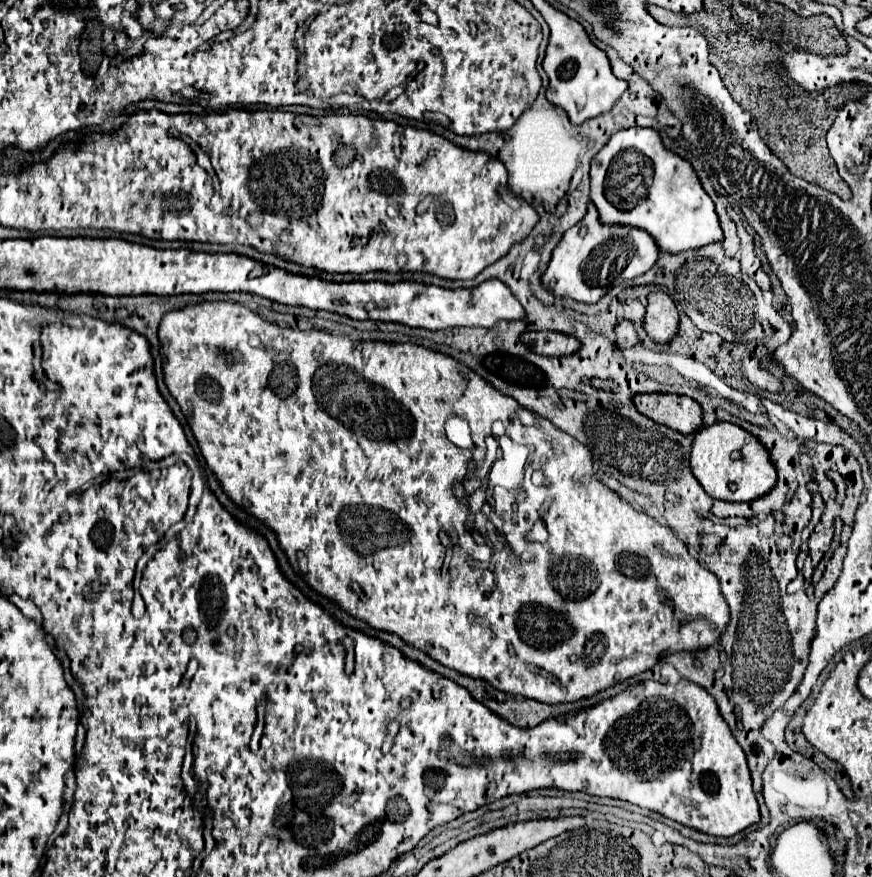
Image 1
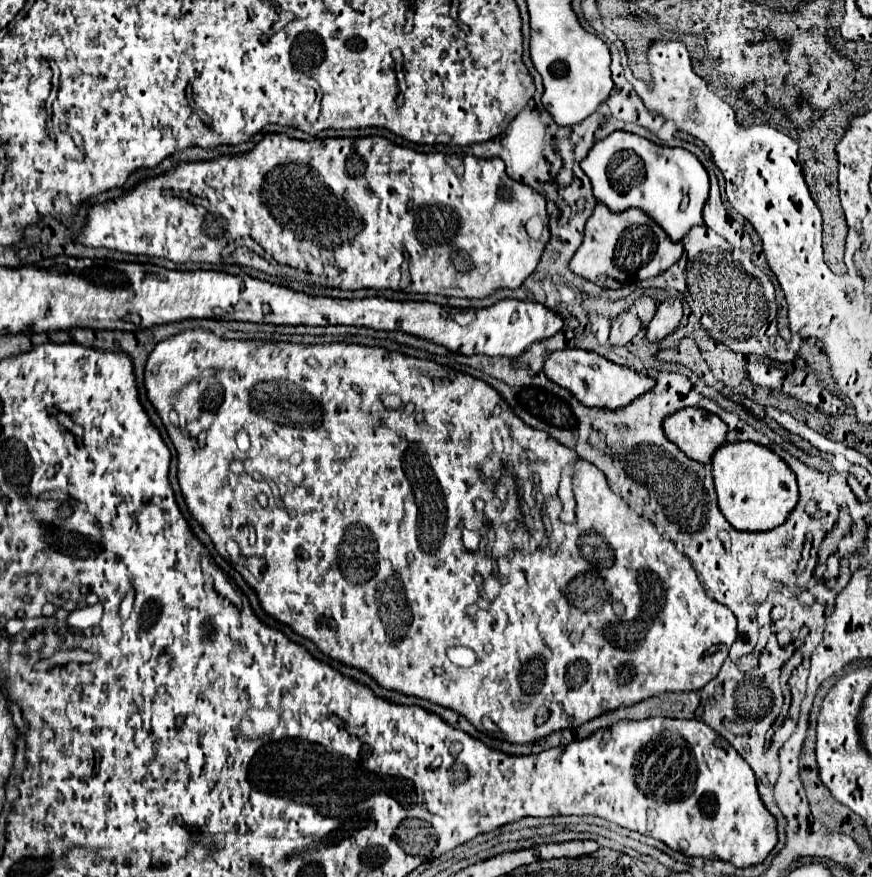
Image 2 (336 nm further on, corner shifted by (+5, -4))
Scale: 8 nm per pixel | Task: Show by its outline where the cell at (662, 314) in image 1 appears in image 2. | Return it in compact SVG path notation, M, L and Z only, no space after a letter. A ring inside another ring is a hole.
M669 298L661 302L657 308L657 314L653 316L653 320L647 326L647 340L659 342L665 336L669 336L677 328L681 316L683 316L683 306L679 298Z

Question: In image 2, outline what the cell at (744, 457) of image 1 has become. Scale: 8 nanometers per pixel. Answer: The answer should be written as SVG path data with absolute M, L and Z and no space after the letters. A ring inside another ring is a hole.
M725 442L721 448L711 458L713 464L713 480L715 480L715 490L719 498L719 508L723 516L729 520L729 524L737 530L747 530L747 532L759 532L759 530L771 530L785 522L787 514L795 508L799 492L797 492L797 480L791 468L769 448L759 446L755 442Z

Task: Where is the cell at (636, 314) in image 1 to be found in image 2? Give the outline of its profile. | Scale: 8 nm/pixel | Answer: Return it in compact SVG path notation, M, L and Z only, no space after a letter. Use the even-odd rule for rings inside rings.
M641 296L639 300L635 300L635 310L637 310L643 326L647 326L651 322L651 318L655 316L655 312L657 312L657 304L649 296Z

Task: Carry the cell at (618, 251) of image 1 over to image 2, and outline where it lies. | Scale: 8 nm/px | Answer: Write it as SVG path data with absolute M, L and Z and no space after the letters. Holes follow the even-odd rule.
M597 204L595 212L585 224L583 244L573 254L569 268L573 274L603 286L627 286L637 280L653 278L673 266L683 254L681 242L671 242L663 228L653 222L645 212L629 208L623 212L611 212L605 204Z

